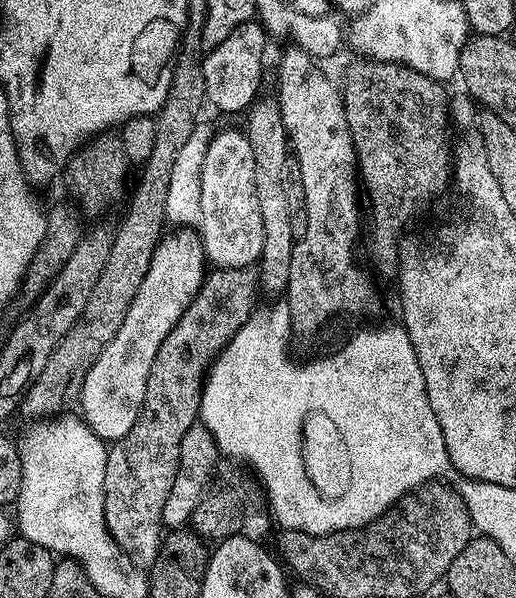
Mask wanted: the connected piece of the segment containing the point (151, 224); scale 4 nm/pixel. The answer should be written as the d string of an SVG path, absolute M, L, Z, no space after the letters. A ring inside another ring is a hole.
M169 101L164 102L164 106L155 114L154 120L156 122L154 151L142 166L144 174L141 175L136 190L133 193L131 190L132 203L128 207L124 222L120 225L120 230L118 228L115 230L110 247L110 259L106 267L102 267L100 277L94 283L90 299L76 325L70 327L68 334L56 344L50 359L46 359L46 367L42 367L42 375L32 378L24 391L19 412L29 413L29 418L46 419L51 415L63 414L67 410L64 408L72 400L73 403L79 398L82 383L86 383L90 367L94 367L106 343L110 343L110 339L118 335L122 319L126 319L126 311L130 311L130 303L134 295L138 295L142 279L146 279L150 259L165 232L164 221L169 220L170 174L177 162L179 145L184 144L191 133L191 129L184 127L182 115L178 115L176 107L172 107Z

